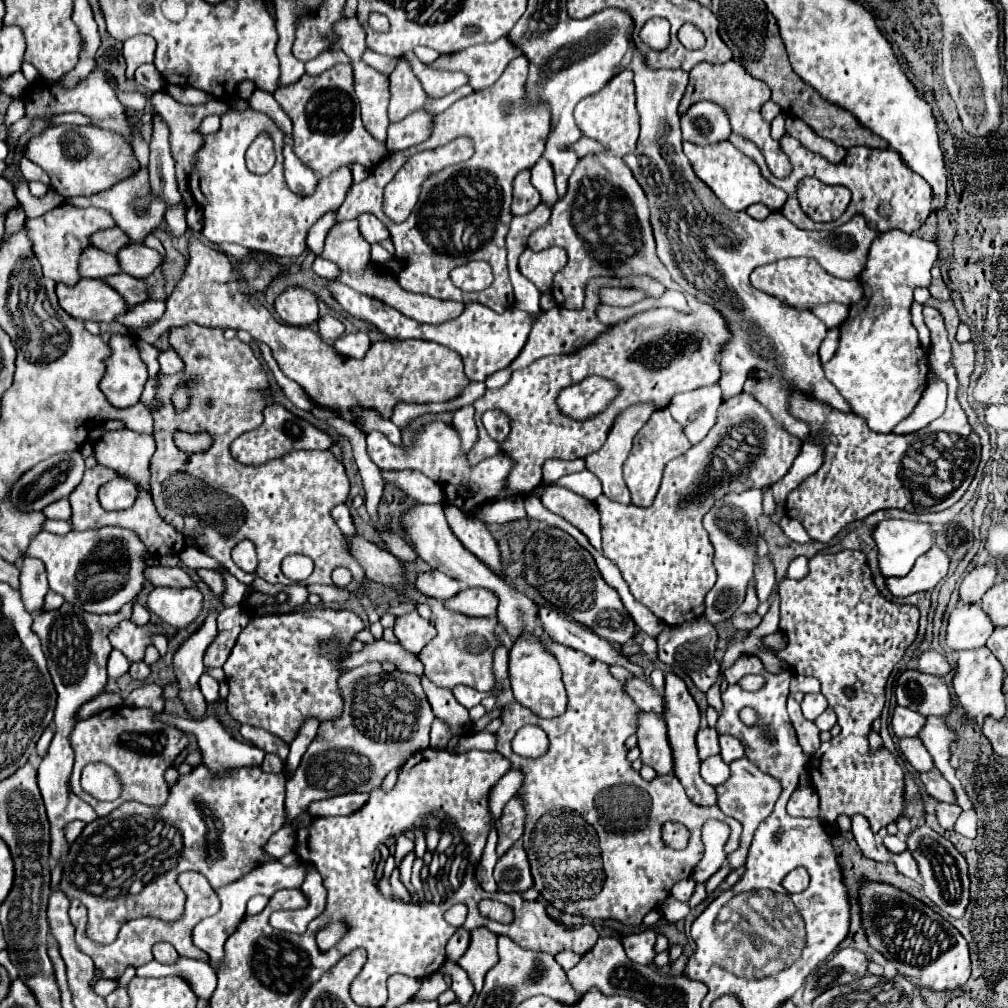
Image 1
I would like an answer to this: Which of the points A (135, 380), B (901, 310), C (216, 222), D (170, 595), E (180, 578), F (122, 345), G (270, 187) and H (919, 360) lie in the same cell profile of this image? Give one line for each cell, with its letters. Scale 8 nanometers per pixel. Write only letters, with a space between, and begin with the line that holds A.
A F
B H
C G
D
E

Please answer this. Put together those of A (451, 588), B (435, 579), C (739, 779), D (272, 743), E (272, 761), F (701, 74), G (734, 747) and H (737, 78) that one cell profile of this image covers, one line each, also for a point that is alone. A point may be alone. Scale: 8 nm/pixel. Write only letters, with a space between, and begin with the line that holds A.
A B
C
D
E
F H
G

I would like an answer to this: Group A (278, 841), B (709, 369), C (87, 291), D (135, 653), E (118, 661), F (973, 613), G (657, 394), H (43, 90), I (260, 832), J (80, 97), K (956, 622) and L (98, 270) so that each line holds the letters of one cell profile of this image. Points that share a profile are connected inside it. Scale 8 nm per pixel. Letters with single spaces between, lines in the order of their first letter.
A
B G
C
D
E
F K
H J
I
L

